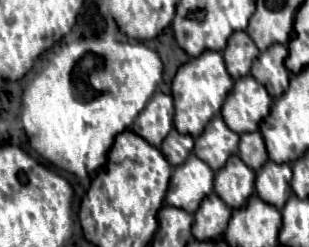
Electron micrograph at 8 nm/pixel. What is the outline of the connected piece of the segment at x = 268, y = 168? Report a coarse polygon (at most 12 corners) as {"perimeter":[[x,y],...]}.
{"perimeter":[[288,163],[256,171],[256,195],[282,209],[292,193]]}

